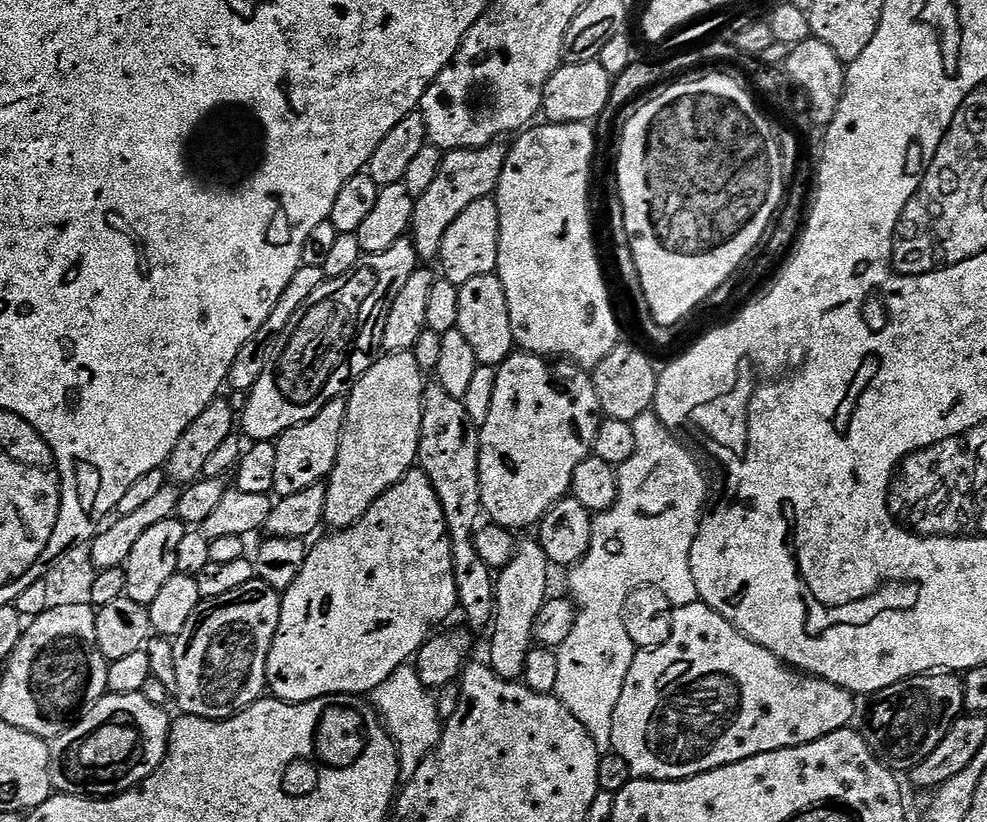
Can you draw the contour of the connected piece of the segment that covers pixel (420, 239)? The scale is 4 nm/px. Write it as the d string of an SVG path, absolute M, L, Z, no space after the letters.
M497 142L484 148L453 148L444 152L442 166L433 184L426 189L426 194L415 197L410 239L421 261L432 262L439 257L446 230L450 230L450 225L456 221L458 214L462 214L462 210L466 210L466 206L470 206L470 202L478 202L495 193L502 178L502 166L506 166L508 157L508 148L502 145Z

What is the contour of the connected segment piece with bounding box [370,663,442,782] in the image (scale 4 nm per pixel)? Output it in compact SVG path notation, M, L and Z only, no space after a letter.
M411 663L404 664L382 686L371 693L370 703L376 710L376 715L384 721L384 729L388 731L392 741L396 744L396 753L400 756L400 779L408 781L422 766L422 762L438 746L442 721L438 714L436 697L418 678Z

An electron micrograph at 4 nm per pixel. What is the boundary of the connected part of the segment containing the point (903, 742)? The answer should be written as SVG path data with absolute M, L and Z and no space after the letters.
M930 672L923 676L912 676L908 680L899 680L894 686L875 693L871 697L872 705L868 708L868 721L862 727L864 741L876 757L897 774L908 774L926 754L934 751L934 746L946 738L950 726L965 711L964 681L951 672Z

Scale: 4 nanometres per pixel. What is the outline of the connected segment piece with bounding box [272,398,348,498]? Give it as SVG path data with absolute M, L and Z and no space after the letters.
M341 398L332 400L314 418L301 424L295 424L286 430L275 441L278 458L274 465L274 486L272 492L283 498L290 494L298 494L298 490L306 490L306 486L314 486L327 481L338 458L340 435L344 429L344 419L348 413L348 401Z

